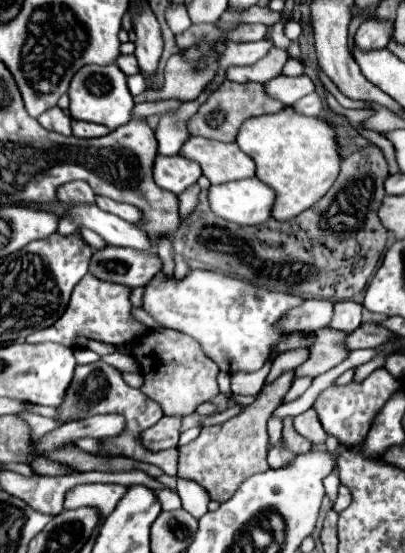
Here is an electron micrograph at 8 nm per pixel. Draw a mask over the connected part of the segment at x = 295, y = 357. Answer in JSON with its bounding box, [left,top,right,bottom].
[267,350,307,382]

